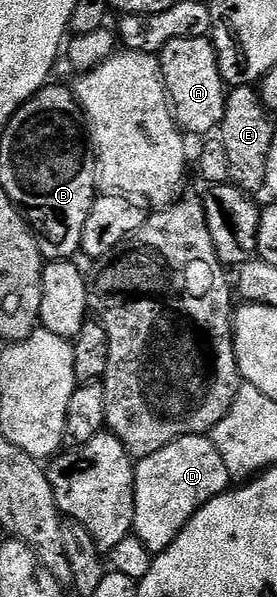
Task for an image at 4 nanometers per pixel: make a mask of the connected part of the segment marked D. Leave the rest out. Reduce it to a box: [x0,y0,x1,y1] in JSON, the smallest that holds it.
[133,435,233,553]

